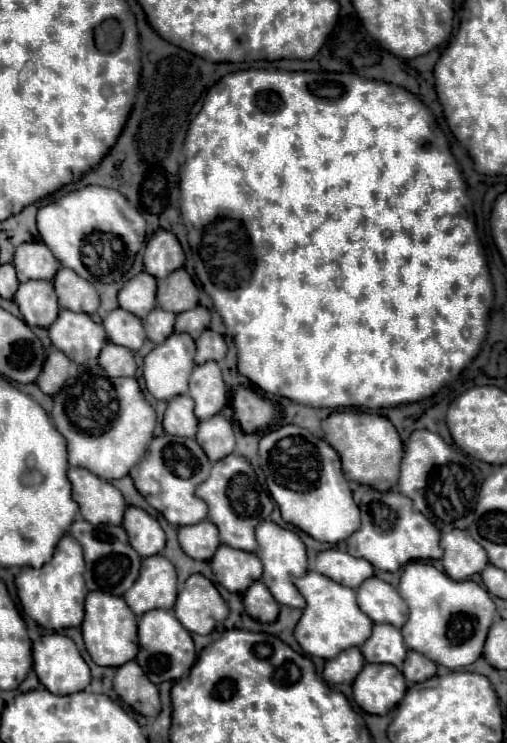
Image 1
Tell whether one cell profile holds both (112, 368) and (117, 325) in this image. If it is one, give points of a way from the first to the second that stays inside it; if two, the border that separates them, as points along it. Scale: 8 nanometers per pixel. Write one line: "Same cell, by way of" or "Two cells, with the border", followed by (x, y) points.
Two cells, with the border (108, 340), (115, 343), (115, 345), (127, 347), (127, 349), (130, 349), (132, 352), (135, 353)

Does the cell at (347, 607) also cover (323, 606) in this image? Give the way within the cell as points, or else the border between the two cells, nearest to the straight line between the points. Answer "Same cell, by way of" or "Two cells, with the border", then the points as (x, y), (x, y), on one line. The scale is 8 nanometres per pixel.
Same cell, by way of (335, 612)

